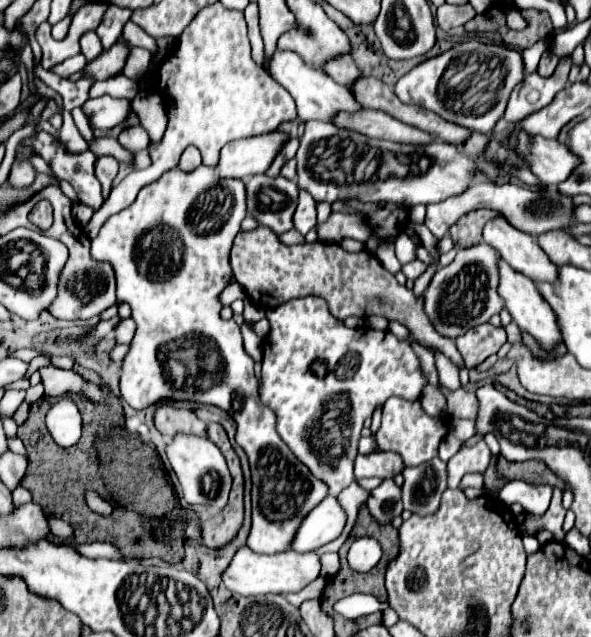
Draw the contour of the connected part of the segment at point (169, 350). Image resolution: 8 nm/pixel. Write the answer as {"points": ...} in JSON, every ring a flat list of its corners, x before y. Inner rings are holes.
{"points":[[201,165,199,169,195,169,193,173,183,173,179,169,165,173,159,181,143,187,137,195,137,199,123,211,119,211,117,215,111,215,107,219,107,223,101,227,99,235,95,239,91,239,91,257,95,261,109,261,109,265,113,265,115,271,115,281,117,281,117,299,125,301,131,305,131,317,137,323,137,331,135,337,131,341,131,347,121,363,121,397,133,407,133,409,149,409,159,405,161,401,173,399,173,401,195,401,195,403,203,403,203,405,215,405,221,407,223,411,229,411,229,415,235,419,237,427,239,427,239,439,245,441,245,451,249,455,249,463,251,463,251,475,253,475,253,527,247,539,249,549,253,549,255,553,283,553,285,549,289,549,289,543,293,541,293,535,297,535,297,529,301,527,301,521,305,519,305,513,309,513,309,509,315,509,329,493,329,487,325,483,321,483,317,477,313,477,313,473,309,473,309,469,291,453,291,449,285,445,285,441,281,441,281,435,277,433,277,417,271,409,263,409,259,405,259,391,257,391,257,379,255,379,255,363,253,359,245,353,243,349,243,339,241,339,241,329,235,321,223,321,219,317,221,311,221,303,219,303,219,293,227,287,233,271,229,267,229,249,233,243,233,237,239,233,239,225,245,217,245,183,237,181,237,179,221,179,213,167,205,167],[187,349,197,349,197,353,189,355]]}

